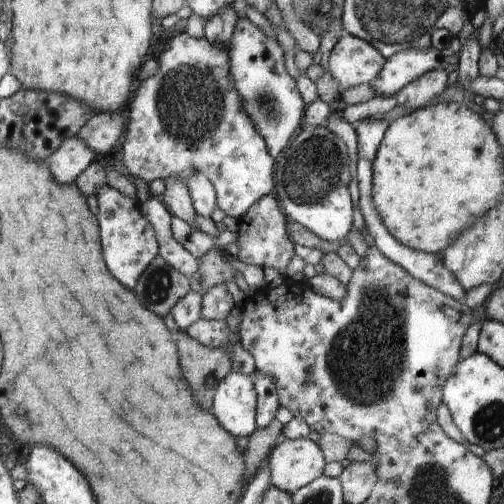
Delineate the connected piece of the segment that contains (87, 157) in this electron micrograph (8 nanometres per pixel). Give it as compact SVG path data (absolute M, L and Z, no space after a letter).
M76 137L67 139L49 158L52 177L60 185L75 183L94 160L94 151Z

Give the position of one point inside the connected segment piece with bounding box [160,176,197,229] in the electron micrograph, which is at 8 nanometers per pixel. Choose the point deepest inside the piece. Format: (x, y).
(176, 198)

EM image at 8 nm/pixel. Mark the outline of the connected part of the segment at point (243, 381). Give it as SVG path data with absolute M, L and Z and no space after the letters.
M231 371L216 386L212 414L236 438L250 437L258 429L258 394L246 373Z

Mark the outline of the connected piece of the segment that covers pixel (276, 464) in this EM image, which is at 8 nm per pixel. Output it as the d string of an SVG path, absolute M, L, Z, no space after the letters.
M286 439L271 453L271 484L292 495L323 476L325 462L322 450L309 439Z

